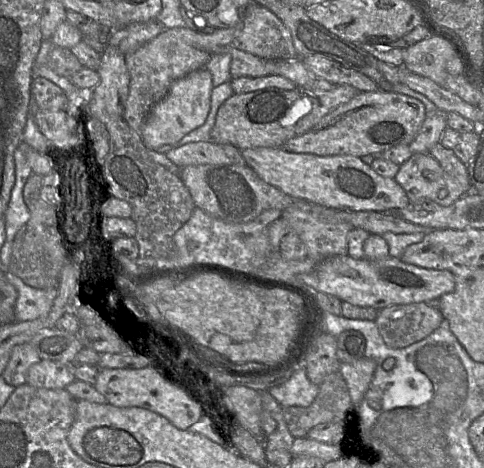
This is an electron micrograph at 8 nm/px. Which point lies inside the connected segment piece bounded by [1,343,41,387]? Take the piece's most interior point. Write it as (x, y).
(22, 356)

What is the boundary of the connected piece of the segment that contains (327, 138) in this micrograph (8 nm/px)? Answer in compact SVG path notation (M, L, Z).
M377 90L359 92L349 102L325 115L308 132L289 139L283 146L292 153L317 156L352 155L363 157L382 153L398 145L409 145L426 118L425 106L407 95Z

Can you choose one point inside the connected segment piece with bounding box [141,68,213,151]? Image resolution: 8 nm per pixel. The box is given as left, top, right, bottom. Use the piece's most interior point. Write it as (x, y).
(186, 106)

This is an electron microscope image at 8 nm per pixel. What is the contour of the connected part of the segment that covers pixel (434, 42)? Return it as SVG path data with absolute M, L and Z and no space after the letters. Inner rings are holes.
M430 35L403 50L403 67L444 86L448 76L446 63L455 55L454 47L446 39Z

